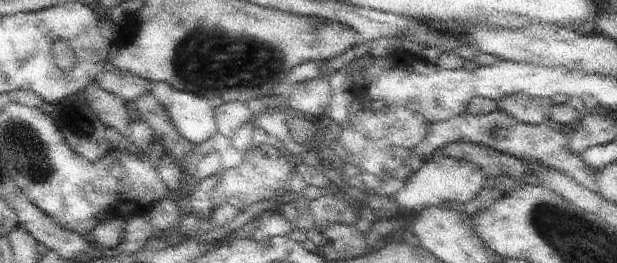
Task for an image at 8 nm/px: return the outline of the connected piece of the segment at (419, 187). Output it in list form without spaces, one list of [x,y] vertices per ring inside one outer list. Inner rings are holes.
[[[440,153],[434,155],[433,159],[427,160],[402,188],[395,190],[394,197],[400,209],[406,208],[414,211],[420,211],[428,206],[440,207],[450,201],[464,205],[472,201],[483,190],[482,185],[487,178],[484,171],[475,163]]]

